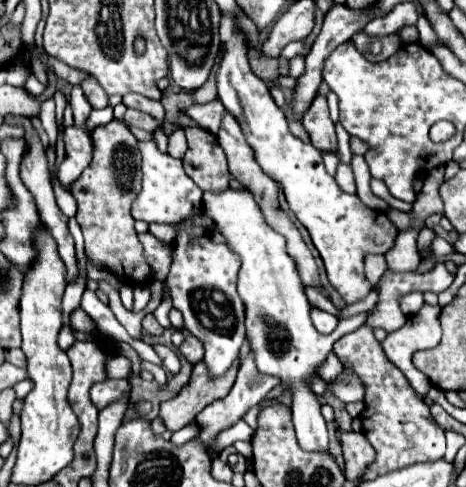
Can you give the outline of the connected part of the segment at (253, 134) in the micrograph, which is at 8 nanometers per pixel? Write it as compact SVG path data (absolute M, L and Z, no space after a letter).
M222 17L220 37L222 37L222 43L224 43L226 51L224 51L224 59L220 63L218 77L216 77L218 79L218 99L224 103L224 107L240 123L242 133L244 133L248 145L252 147L252 151L256 155L256 163L264 169L264 173L268 173L268 177L272 177L282 187L282 191L286 195L286 201L288 201L288 207L294 211L296 219L308 229L308 233L312 237L312 243L316 245L316 249L318 249L318 253L320 253L320 257L322 257L322 261L326 265L328 281L332 283L332 287L340 293L340 297L344 299L346 305L352 305L352 303L364 299L370 293L370 281L364 277L364 263L362 263L362 259L364 259L366 253L386 253L394 245L394 239L398 235L396 227L390 223L386 213L382 213L382 211L378 213L378 211L370 209L368 205L364 205L358 199L358 195L344 193L338 187L338 183L334 181L334 177L326 173L322 157L320 157L320 151L314 145L302 143L298 137L294 137L290 133L286 115L274 103L266 83L262 79L258 79L250 71L248 57L246 57L246 51L248 51L246 39L244 39L242 33L236 33L236 25L234 25L234 21L230 17Z

